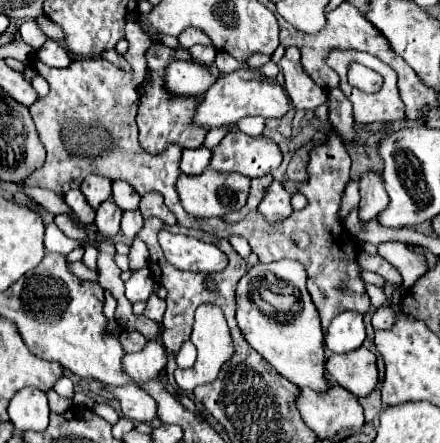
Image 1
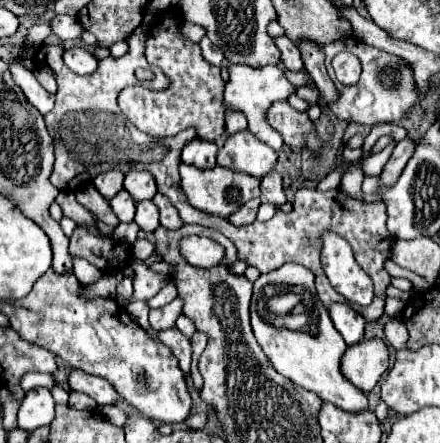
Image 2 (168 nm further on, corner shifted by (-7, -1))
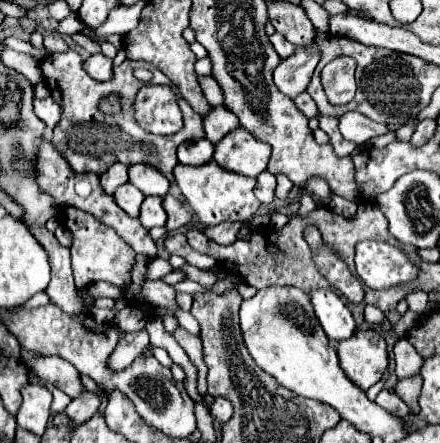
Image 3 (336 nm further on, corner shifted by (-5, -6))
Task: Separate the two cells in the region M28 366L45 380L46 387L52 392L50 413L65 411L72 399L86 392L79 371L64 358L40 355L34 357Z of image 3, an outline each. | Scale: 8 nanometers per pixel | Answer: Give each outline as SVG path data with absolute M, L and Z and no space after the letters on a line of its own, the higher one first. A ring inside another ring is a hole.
M40 355L34 357L28 366L32 368L34 374L45 380L46 387L57 387L71 399L86 392L79 371L64 358Z
M57 387L50 388L50 392L52 392L52 403L50 406L50 413L58 413L65 411L67 405L71 403L71 398L65 395L65 392L57 389Z

